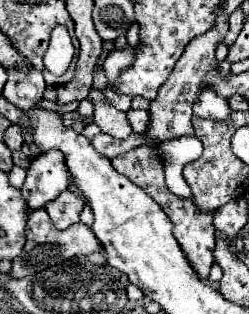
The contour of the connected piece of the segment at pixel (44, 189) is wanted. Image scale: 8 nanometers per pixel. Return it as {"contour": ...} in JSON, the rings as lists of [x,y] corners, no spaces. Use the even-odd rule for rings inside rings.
{"contour":[[[48,151],[32,159],[32,165],[22,187],[22,197],[30,203],[30,211],[44,209],[52,199],[56,199],[70,185],[66,163],[62,153]]]}

